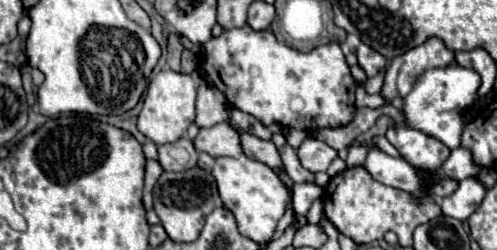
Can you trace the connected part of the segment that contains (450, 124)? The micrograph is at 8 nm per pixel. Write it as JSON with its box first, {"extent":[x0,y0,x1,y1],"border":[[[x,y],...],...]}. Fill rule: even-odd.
{"extent":[401,63,481,149],"border":[[[457,63],[441,69],[427,69],[415,79],[413,89],[403,97],[401,111],[405,115],[405,121],[401,121],[401,125],[425,133],[449,149],[457,149],[461,145],[463,133],[463,111],[475,103],[479,87],[481,77],[475,69],[465,69]]]}

